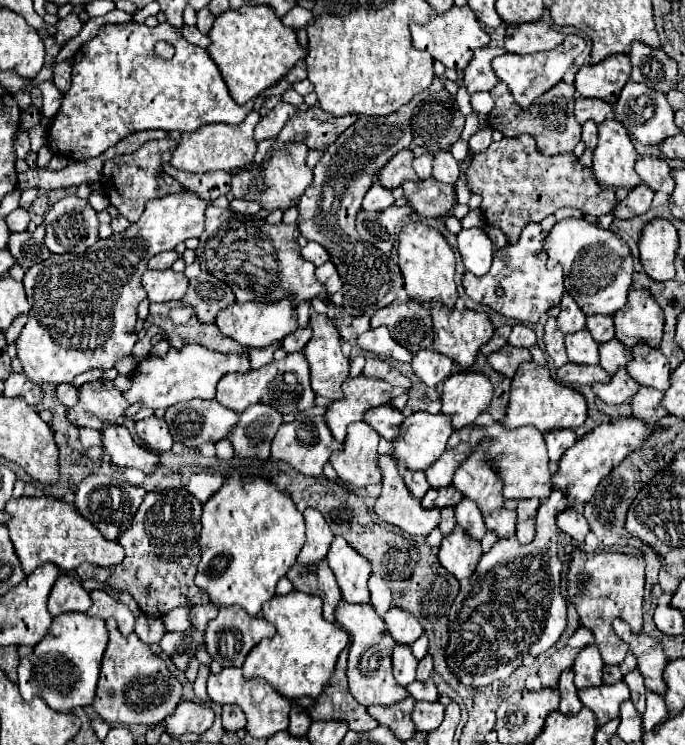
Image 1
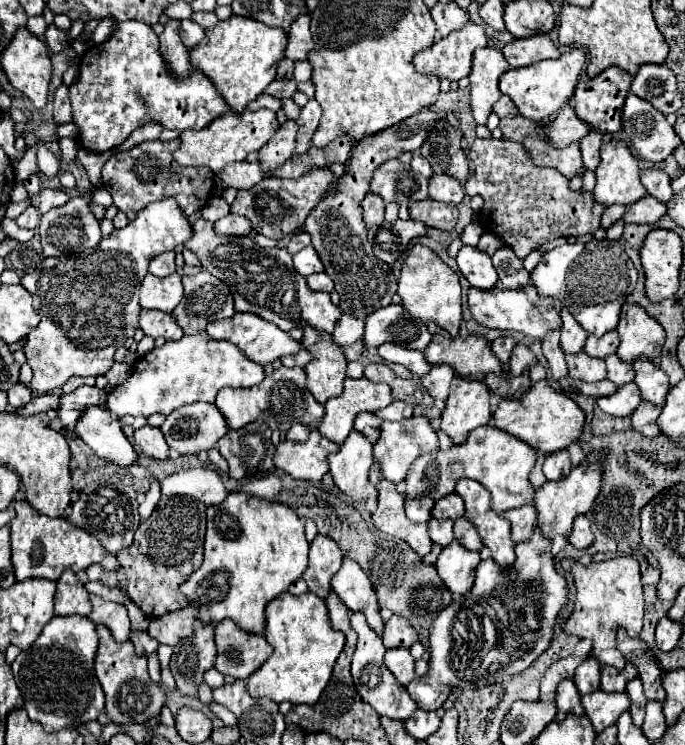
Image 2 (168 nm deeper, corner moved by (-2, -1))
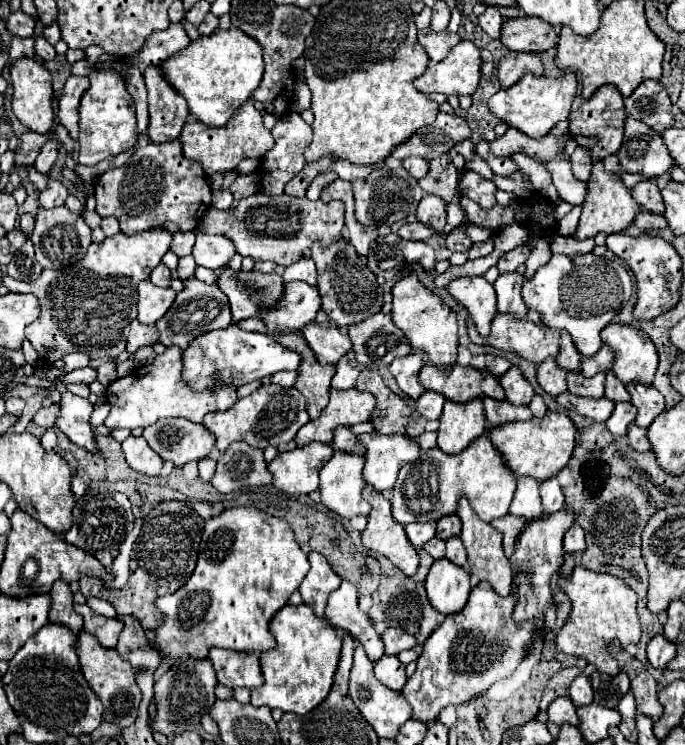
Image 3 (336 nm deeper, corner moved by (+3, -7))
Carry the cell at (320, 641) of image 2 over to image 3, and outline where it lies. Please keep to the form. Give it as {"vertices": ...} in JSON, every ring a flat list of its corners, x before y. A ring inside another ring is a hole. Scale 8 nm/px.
{"vertices":[[286,604,270,620,270,632,276,638,276,648,260,654,260,666,264,684,254,690,252,706,280,708,282,712,308,714,316,708,330,692,332,676,338,666,342,638,338,630,328,624,328,620,318,618,308,604,290,606]]}

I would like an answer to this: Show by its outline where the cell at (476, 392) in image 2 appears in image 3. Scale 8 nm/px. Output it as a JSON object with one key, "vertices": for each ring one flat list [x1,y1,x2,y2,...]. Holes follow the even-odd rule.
{"vertices":[[474,398,462,404,446,400,438,428,438,448,442,452,458,454,484,432,486,416,482,398]]}

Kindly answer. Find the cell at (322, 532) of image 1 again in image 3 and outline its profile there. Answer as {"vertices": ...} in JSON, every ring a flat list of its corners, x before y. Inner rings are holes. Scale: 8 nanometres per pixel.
{"vertices":[[312,550,308,554,308,560,310,560,312,568,306,574,304,582,300,584,300,594,302,594,304,604,308,604,316,616,324,618,324,608,326,608,328,596,330,596,330,592,334,592,340,586,342,578,336,572,332,572,332,566,324,554]]}

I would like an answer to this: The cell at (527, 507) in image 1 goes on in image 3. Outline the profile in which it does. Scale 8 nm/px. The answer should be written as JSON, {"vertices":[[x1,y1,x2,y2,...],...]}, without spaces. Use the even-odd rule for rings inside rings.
{"vertices":[[506,514,506,516,502,516,502,518,492,520,490,524,492,524,498,532,502,532,502,536,504,536,504,552,506,552,508,556,512,556,512,554,514,554,514,544,516,544,516,540,518,540,520,532,522,532,524,526,526,526,526,518,524,518,524,516]]}

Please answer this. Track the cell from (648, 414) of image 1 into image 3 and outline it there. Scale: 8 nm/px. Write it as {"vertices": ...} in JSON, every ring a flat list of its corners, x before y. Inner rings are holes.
{"vertices":[[630,424,628,426,628,438,630,438,630,446,636,448,638,452,648,452,650,450,650,440,646,436,646,428]]}

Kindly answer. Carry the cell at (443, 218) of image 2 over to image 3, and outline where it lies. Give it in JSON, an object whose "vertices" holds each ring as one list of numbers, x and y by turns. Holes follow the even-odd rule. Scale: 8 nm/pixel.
{"vertices":[[414,220,414,222,404,224,404,226,398,230,398,234,400,234,404,240,426,240,426,238,436,236,438,232,436,232,432,226]]}

